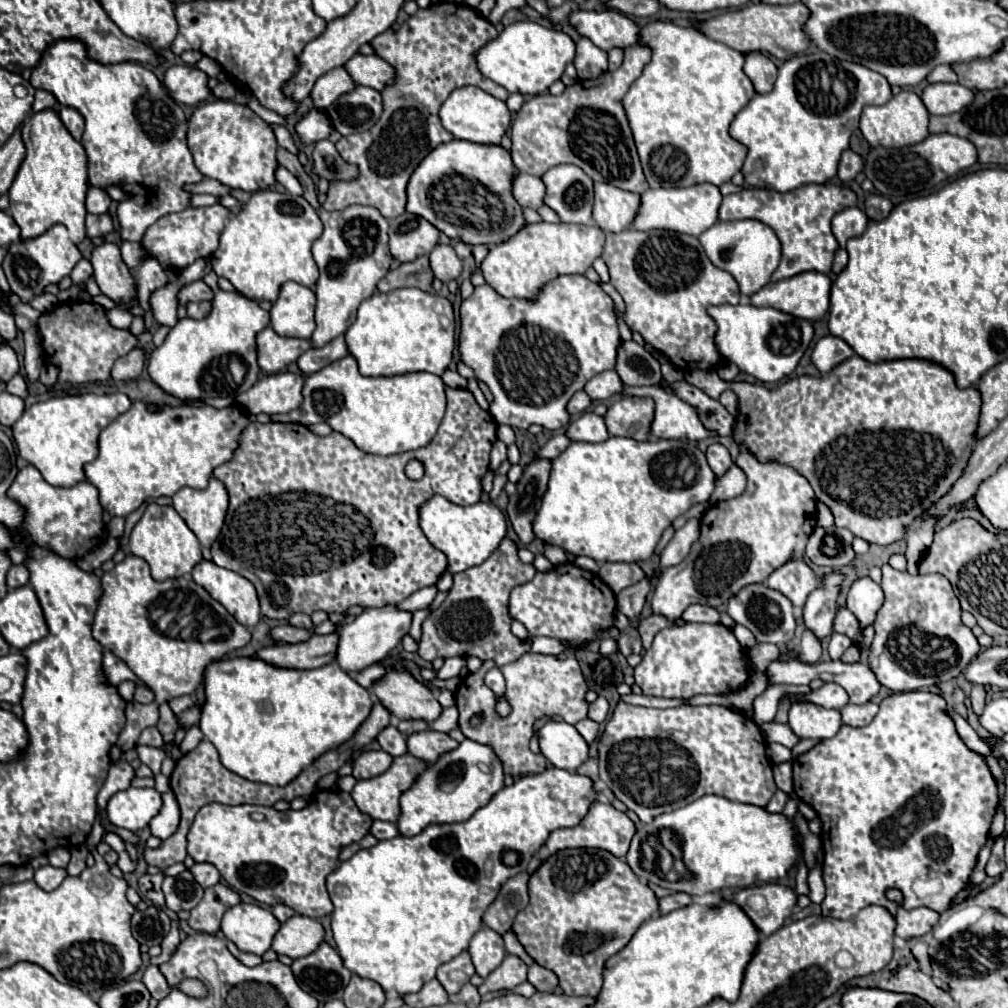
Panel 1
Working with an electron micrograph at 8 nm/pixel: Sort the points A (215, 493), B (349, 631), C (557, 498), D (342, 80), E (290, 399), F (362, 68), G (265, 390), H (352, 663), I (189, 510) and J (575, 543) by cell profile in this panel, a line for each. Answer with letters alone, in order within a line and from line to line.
A I
B H
C J
D
E G
F

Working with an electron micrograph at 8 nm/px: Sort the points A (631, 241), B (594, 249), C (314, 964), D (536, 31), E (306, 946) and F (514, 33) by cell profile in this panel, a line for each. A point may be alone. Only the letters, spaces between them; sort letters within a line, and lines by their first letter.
A
B
C
D F
E

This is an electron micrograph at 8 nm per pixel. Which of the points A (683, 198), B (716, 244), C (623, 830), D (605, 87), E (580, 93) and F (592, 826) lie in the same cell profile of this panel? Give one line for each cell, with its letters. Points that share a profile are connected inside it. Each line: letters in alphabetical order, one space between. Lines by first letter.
A
B
C F
D E

